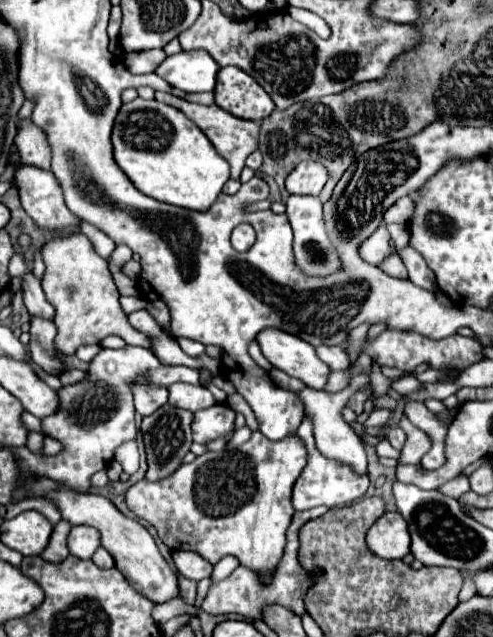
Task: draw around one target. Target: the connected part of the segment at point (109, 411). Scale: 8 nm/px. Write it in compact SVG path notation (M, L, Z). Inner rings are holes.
M125 346L121 350L99 350L91 360L89 378L77 386L65 386L61 392L63 410L53 418L43 418L43 430L59 440L65 450L59 456L35 456L27 448L17 450L25 476L47 476L51 480L73 486L73 490L89 490L91 476L109 466L119 444L133 440L135 408L133 396L127 388L131 380L151 380L153 384L169 386L173 382L199 384L199 371L186 366L161 366L155 354L141 346Z

